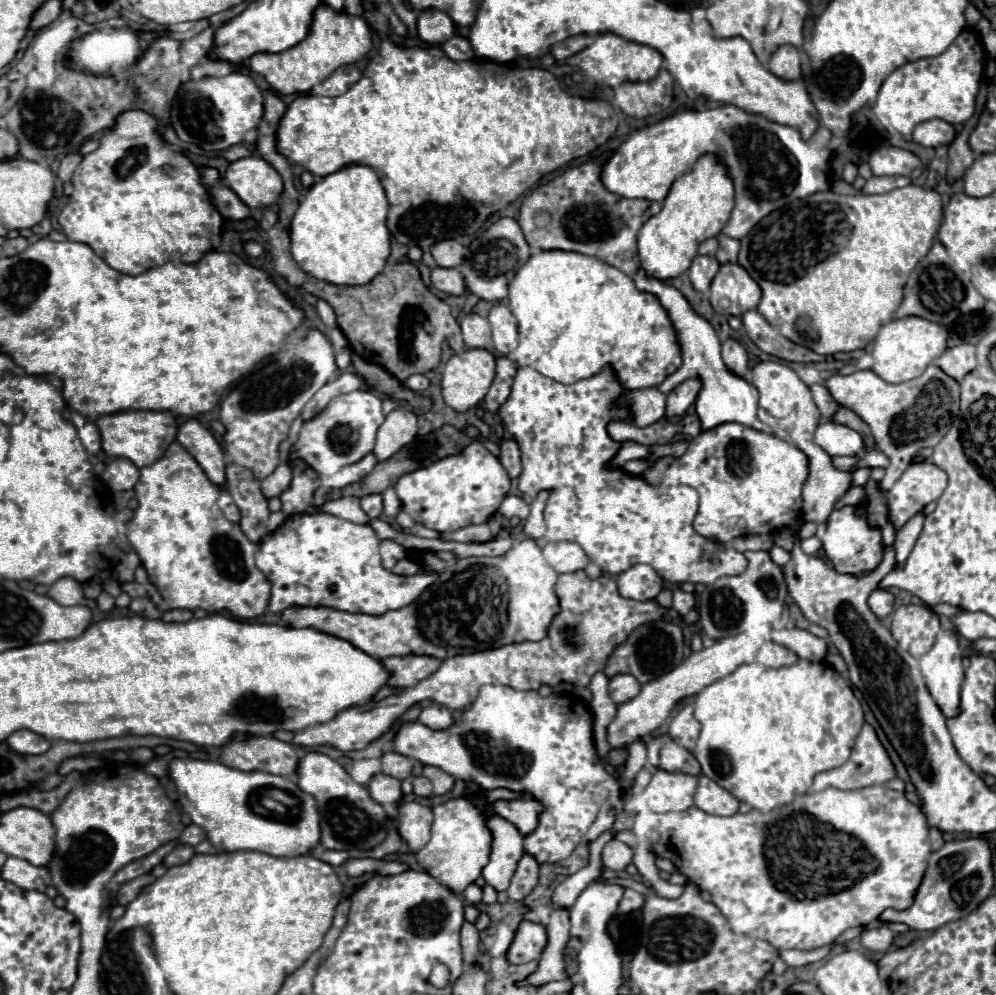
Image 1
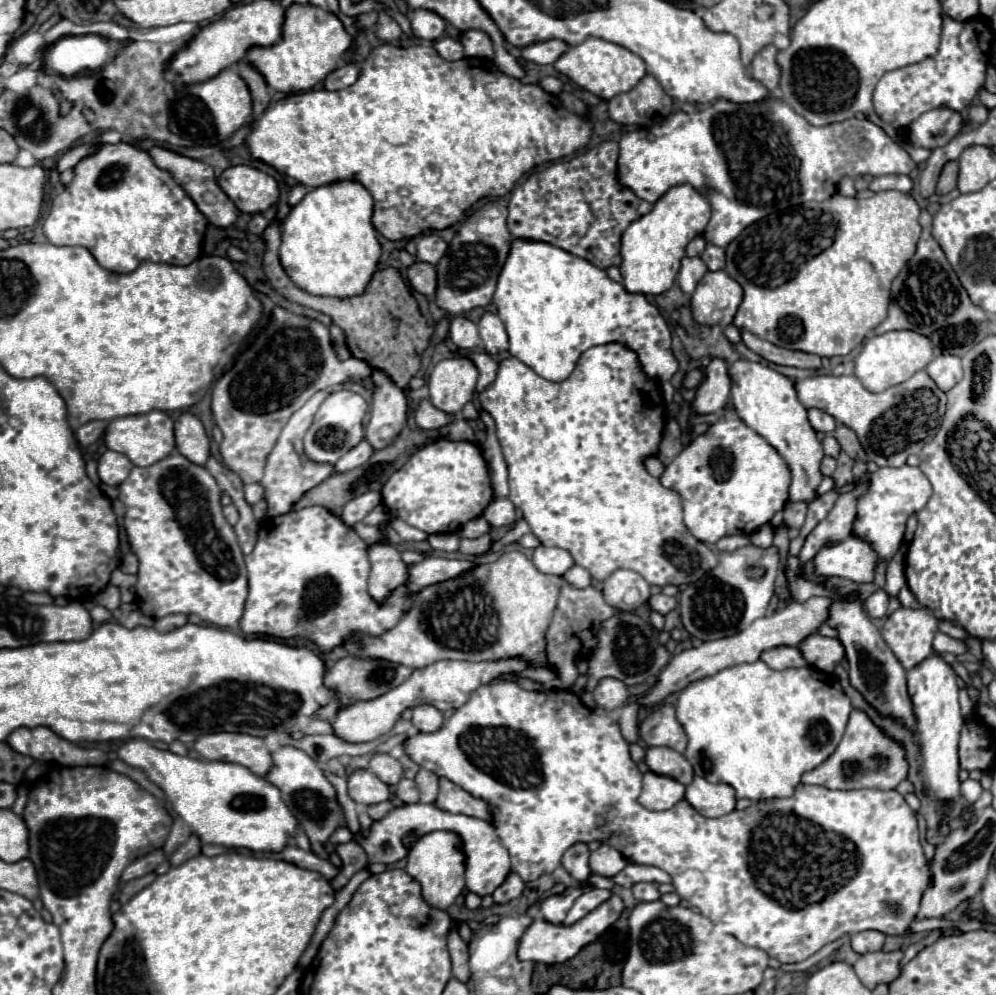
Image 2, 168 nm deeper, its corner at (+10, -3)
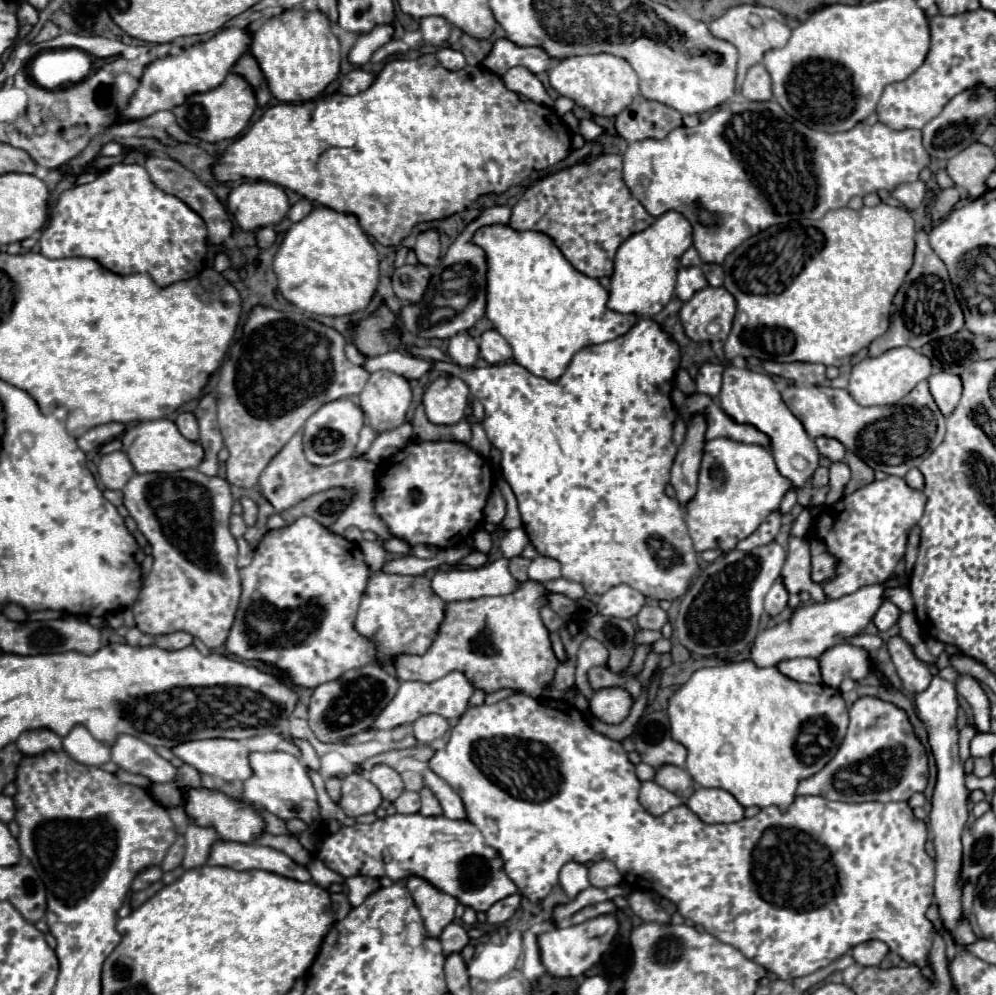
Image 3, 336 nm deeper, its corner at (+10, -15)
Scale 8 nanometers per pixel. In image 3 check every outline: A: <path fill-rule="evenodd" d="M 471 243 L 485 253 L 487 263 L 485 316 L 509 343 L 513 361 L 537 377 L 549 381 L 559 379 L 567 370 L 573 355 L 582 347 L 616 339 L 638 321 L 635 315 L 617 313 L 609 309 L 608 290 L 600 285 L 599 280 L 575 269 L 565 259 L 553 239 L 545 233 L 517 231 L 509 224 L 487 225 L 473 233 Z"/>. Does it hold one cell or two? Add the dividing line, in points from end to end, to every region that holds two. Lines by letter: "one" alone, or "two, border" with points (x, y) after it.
A: one

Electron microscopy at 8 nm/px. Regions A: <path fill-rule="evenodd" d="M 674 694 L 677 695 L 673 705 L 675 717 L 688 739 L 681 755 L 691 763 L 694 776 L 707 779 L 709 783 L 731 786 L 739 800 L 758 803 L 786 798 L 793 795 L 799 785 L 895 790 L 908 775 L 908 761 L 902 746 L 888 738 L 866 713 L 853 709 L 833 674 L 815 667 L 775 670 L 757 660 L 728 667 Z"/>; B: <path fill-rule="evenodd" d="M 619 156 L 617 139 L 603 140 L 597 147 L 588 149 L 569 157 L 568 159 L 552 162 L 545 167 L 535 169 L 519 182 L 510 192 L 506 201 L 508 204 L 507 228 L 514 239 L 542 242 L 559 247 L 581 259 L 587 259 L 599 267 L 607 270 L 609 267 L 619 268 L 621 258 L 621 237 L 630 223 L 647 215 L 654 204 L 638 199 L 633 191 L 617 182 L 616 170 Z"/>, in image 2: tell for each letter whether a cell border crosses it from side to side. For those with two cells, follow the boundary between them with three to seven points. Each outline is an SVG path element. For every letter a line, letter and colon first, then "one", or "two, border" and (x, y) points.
A: two, border (854, 710), (848, 717), (836, 748), (821, 764), (802, 776), (800, 781), (803, 784)
B: one

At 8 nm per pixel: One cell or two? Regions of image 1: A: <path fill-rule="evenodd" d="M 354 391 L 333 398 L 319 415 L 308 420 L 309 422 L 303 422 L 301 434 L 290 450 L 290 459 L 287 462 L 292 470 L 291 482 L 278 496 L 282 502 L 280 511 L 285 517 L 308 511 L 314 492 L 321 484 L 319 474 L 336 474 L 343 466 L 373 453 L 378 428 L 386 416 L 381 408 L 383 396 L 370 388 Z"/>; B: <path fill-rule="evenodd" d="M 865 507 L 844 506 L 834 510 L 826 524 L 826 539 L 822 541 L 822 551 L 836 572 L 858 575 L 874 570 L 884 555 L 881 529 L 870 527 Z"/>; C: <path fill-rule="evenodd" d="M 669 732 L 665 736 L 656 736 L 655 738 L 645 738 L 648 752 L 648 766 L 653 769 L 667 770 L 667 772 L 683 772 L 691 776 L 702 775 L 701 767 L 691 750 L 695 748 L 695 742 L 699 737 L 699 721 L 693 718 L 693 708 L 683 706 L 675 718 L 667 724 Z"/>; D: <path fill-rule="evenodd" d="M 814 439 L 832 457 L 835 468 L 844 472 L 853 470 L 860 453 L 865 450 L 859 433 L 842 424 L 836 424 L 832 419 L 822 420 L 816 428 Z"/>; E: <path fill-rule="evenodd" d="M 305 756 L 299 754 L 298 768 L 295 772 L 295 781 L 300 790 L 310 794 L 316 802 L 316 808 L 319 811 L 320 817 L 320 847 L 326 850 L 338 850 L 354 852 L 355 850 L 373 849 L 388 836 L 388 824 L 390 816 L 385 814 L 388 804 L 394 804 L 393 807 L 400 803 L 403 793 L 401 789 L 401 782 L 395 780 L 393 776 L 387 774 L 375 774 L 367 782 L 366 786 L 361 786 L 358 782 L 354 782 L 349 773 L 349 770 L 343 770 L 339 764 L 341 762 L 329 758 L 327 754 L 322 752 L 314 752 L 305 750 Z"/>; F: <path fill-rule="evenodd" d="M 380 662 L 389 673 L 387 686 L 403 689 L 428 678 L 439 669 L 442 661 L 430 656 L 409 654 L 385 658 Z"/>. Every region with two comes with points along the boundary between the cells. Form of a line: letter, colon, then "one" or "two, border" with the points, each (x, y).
A: two, border (290, 459), (294, 457), (302, 458), (319, 473)
B: one
C: two, border (666, 734), (670, 735), (690, 752)
D: two, border (859, 455), (834, 455), (832, 457)
E: two, border (366, 786), (370, 797), (374, 801), (386, 806)
F: one

